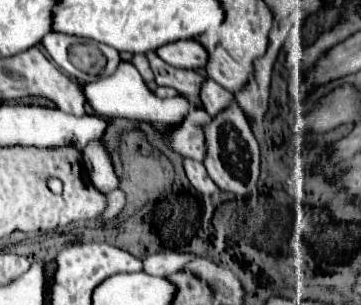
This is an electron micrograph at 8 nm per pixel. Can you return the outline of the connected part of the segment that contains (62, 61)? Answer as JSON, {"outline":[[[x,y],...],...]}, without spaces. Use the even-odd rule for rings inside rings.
{"outline":[[[50,32],[50,34],[46,34],[46,38],[42,40],[42,44],[44,44],[44,48],[48,50],[48,54],[52,56],[52,60],[54,60],[64,72],[68,72],[70,76],[74,76],[74,78],[78,78],[78,80],[82,80],[82,82],[90,82],[90,80],[94,80],[92,76],[88,76],[88,74],[76,70],[74,66],[70,66],[70,60],[68,60],[66,50],[68,50],[70,44],[76,44],[76,42],[88,42],[88,40],[86,40],[86,38],[78,38],[78,36],[70,36],[70,34],[60,34],[60,32]]]}

